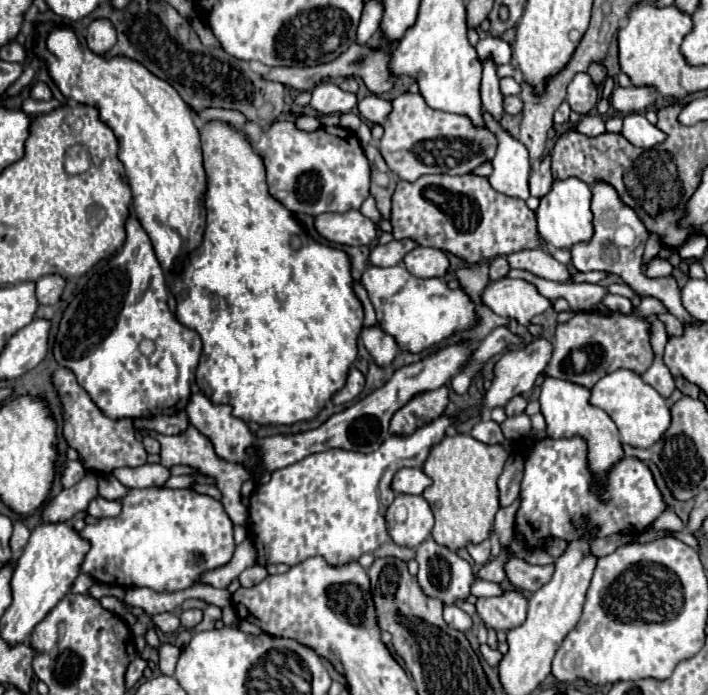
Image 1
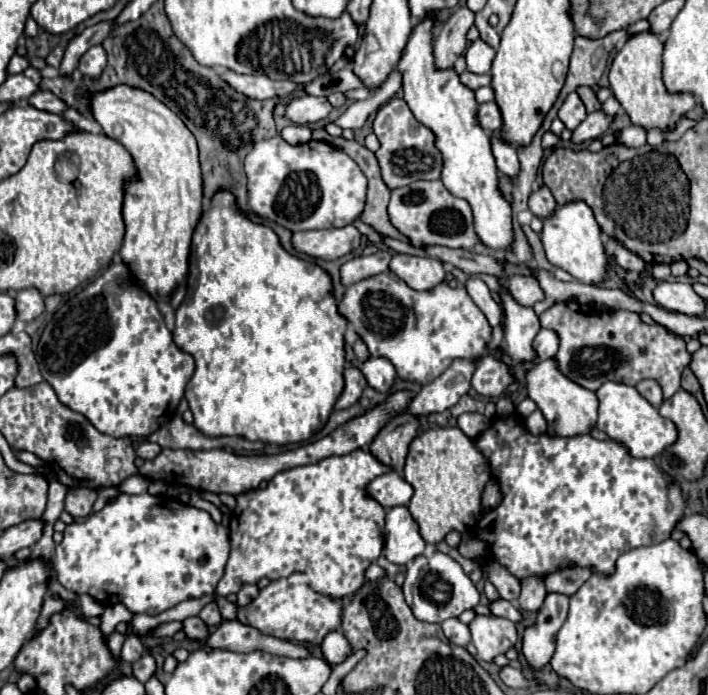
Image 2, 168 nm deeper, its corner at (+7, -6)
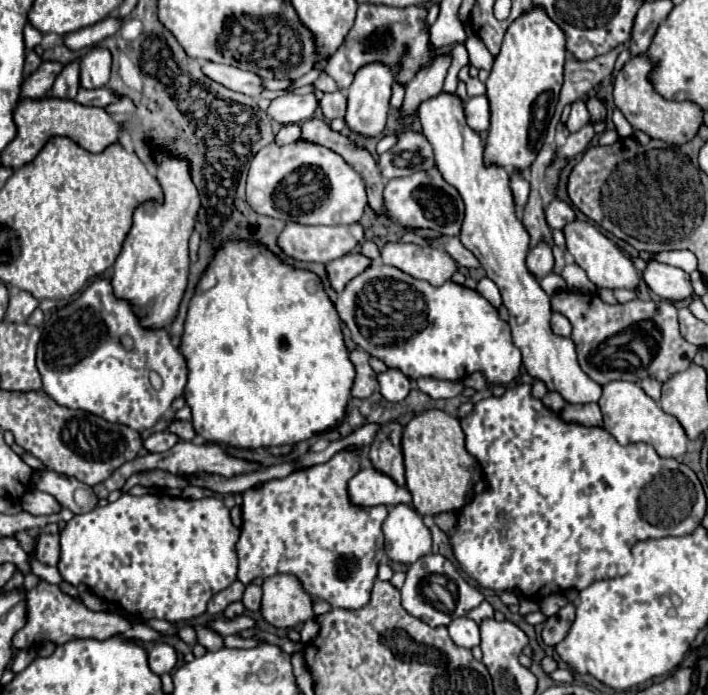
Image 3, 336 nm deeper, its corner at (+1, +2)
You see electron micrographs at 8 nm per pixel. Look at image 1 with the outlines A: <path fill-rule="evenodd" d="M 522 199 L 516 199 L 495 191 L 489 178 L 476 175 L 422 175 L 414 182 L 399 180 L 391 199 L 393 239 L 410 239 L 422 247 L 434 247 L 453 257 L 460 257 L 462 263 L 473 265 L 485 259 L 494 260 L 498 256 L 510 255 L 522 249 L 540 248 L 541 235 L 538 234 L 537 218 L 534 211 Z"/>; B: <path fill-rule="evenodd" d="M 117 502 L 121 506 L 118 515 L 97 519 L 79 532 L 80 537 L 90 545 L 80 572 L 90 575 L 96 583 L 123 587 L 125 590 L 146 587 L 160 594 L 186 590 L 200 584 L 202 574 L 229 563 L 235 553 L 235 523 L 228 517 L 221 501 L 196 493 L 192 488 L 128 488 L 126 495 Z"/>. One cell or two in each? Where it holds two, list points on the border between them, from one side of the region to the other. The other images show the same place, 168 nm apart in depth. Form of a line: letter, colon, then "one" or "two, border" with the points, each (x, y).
A: one
B: one

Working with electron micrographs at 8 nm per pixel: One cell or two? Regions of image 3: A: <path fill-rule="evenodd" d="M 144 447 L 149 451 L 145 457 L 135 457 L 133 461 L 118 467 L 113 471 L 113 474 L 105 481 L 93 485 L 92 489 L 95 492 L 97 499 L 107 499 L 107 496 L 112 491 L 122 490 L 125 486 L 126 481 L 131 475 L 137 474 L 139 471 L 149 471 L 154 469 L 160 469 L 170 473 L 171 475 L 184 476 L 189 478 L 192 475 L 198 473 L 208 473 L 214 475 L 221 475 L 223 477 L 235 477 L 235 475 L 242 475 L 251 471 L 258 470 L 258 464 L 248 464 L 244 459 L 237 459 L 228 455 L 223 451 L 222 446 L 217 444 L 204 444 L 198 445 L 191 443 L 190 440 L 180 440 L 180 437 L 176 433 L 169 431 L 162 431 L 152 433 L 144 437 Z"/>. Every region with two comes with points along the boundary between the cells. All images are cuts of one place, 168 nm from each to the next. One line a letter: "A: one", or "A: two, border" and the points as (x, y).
A: two, border (179, 439), (167, 450), (149, 452)

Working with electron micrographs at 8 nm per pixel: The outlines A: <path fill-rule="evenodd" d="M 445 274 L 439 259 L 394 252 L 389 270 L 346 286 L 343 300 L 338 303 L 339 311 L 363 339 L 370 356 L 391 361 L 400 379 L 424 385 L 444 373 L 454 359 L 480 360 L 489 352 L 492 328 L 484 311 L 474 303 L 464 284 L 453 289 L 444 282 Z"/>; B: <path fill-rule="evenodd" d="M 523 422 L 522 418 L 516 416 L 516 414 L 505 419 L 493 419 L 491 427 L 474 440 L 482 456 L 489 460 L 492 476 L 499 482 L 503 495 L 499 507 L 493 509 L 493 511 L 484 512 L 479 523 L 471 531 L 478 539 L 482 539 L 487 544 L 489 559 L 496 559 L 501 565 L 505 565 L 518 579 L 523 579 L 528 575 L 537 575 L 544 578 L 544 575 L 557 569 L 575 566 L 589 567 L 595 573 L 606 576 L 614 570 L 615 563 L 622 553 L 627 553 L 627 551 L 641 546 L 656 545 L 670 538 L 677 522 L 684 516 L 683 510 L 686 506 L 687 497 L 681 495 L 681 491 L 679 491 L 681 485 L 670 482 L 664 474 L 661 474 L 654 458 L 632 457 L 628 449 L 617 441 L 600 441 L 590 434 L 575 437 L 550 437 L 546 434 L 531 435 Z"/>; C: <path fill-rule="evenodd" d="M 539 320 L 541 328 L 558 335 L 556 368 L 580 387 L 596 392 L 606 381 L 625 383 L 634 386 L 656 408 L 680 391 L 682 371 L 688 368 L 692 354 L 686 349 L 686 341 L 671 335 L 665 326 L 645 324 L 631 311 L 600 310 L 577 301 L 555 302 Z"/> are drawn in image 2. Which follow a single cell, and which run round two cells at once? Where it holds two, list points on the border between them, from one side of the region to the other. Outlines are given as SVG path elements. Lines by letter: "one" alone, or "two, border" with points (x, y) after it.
A: two, border (389, 270), (417, 290), (426, 290), (439, 282), (443, 282)
B: one
C: two, border (633, 385), (643, 378), (654, 378), (661, 388), (664, 399)

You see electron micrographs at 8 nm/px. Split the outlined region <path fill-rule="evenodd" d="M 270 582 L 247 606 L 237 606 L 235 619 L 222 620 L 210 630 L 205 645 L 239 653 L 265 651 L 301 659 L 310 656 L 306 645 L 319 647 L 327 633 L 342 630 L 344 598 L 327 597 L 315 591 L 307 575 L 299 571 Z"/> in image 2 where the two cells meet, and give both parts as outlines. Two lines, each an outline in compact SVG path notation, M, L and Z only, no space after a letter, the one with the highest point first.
M294 571L289 577L270 581L269 585L259 590L259 594L247 606L237 606L236 619L243 625L255 627L259 632L282 641L319 647L327 633L342 630L344 598L332 598L315 591L305 573Z
M236 618L222 620L219 626L210 630L205 645L210 648L227 649L239 653L265 651L297 659L310 656L306 645L270 637L259 632L255 627L243 625Z

